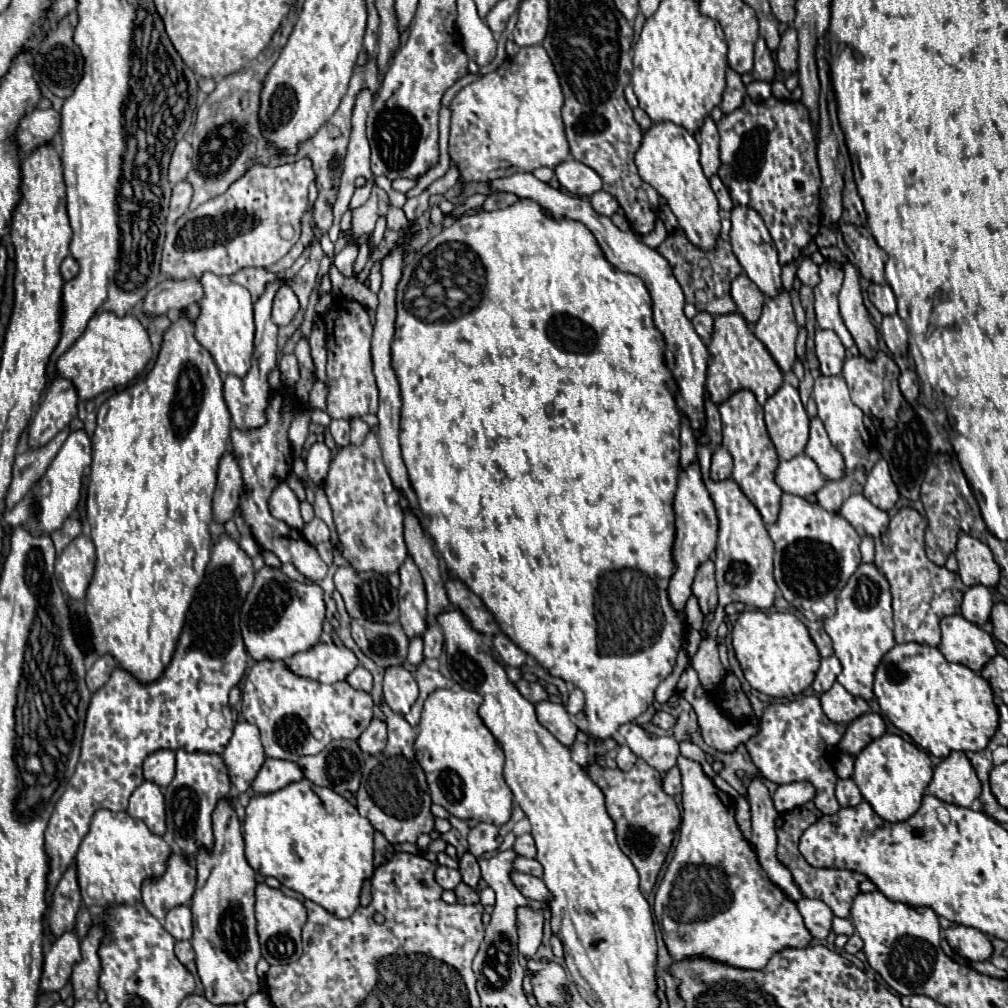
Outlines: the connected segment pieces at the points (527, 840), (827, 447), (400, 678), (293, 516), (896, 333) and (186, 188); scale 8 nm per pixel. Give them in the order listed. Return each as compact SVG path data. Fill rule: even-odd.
M521 834L517 836L515 844L513 844L513 850L525 858L535 858L537 856L537 850L535 850L535 844L533 844L533 836L531 834Z
M819 418L811 420L811 436L809 436L805 454L815 460L815 464L819 466L821 474L827 480L841 480L845 476L843 456L841 456L841 452L837 452L837 448L833 448L833 444L825 432L825 426Z
M393 666L385 670L383 680L383 694L389 708L397 714L407 714L413 702L417 700L417 682L413 674L403 666Z
M281 482L273 490L273 494L269 498L269 510L277 520L283 520L293 528L303 530L303 518L301 518L301 512L299 512L299 500L285 482Z
M897 313L883 316L881 336L883 336L883 341L887 348L891 350L893 360L895 360L897 364L905 362L908 352L907 326L903 324L903 320L901 320Z
M187 180L175 184L173 196L171 196L171 208L169 208L169 216L167 216L169 222L175 222L179 216L183 216L187 212L191 196L193 196L193 188Z

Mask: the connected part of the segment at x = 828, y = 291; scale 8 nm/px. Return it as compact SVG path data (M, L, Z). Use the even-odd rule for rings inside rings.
M825 262L819 266L821 282L815 286L815 312L817 324L823 330L833 330L845 348L851 348L855 342L849 330L843 324L839 314L839 290L843 284L843 266L839 262Z

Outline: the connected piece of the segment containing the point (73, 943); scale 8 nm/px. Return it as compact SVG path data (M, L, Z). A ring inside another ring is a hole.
M71 930L61 934L53 942L51 950L45 954L41 990L43 992L61 990L69 982L73 964L77 964L77 960L81 960L81 948L75 930Z

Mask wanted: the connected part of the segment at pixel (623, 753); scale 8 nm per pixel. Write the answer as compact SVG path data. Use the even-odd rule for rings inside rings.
M621 746L619 754L617 754L617 766L619 766L619 770L629 770L629 768L633 768L635 762L637 762L637 756L627 746Z

